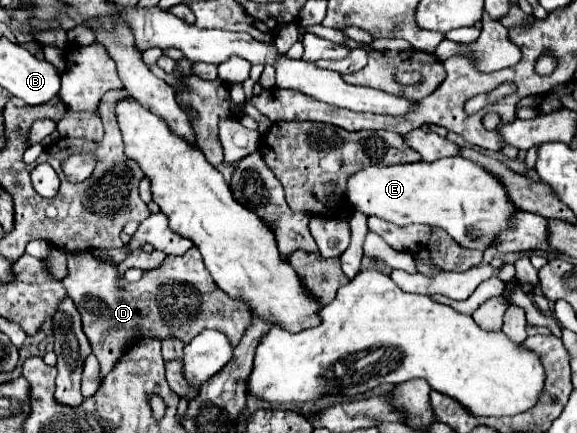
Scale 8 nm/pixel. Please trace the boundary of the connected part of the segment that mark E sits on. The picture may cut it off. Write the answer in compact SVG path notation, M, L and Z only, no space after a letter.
M460 156L434 162L362 168L348 178L346 200L352 210L366 216L378 216L396 226L426 224L442 228L460 246L478 250L492 246L496 234L508 226L508 218L516 210L504 186L492 174Z

